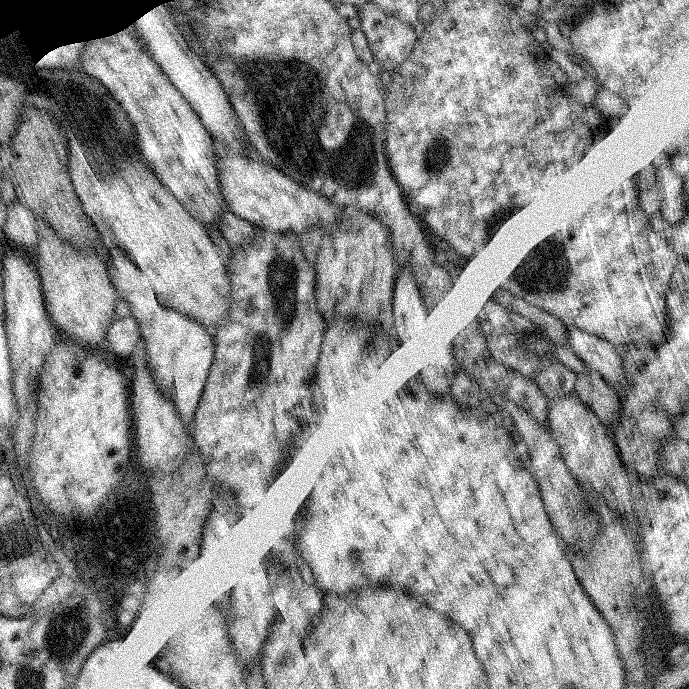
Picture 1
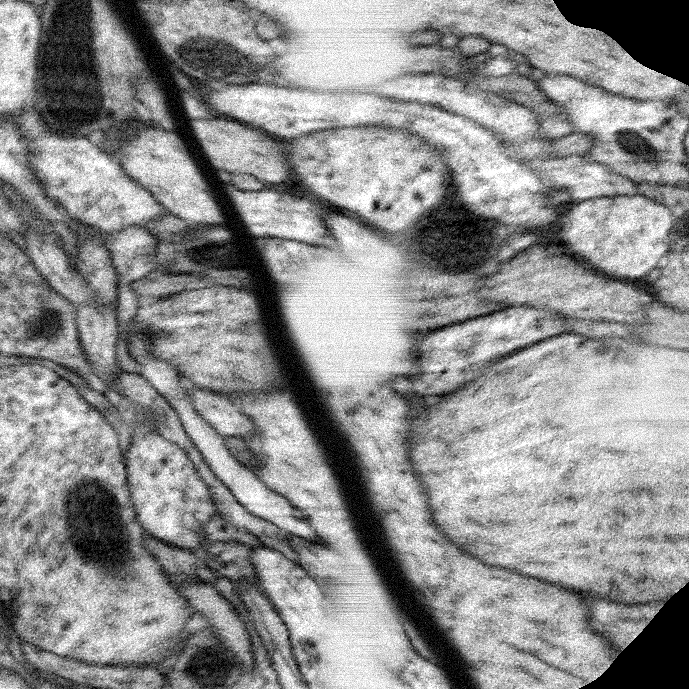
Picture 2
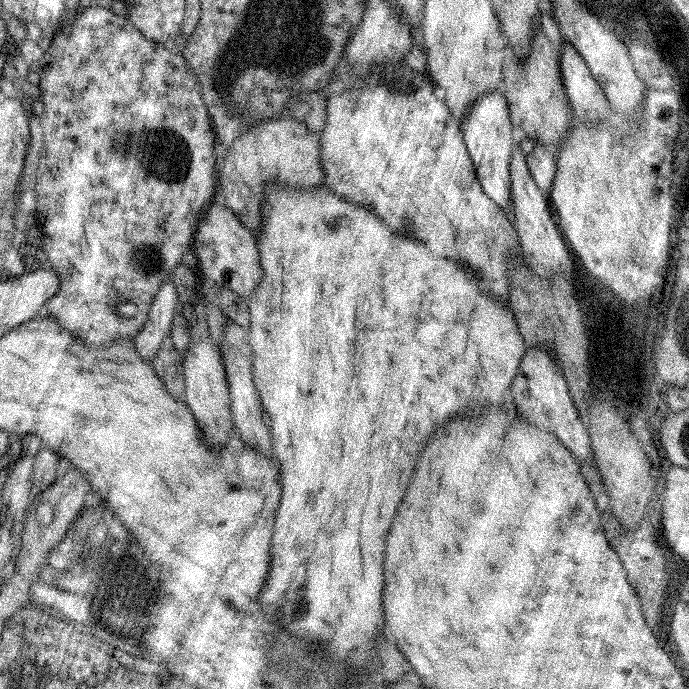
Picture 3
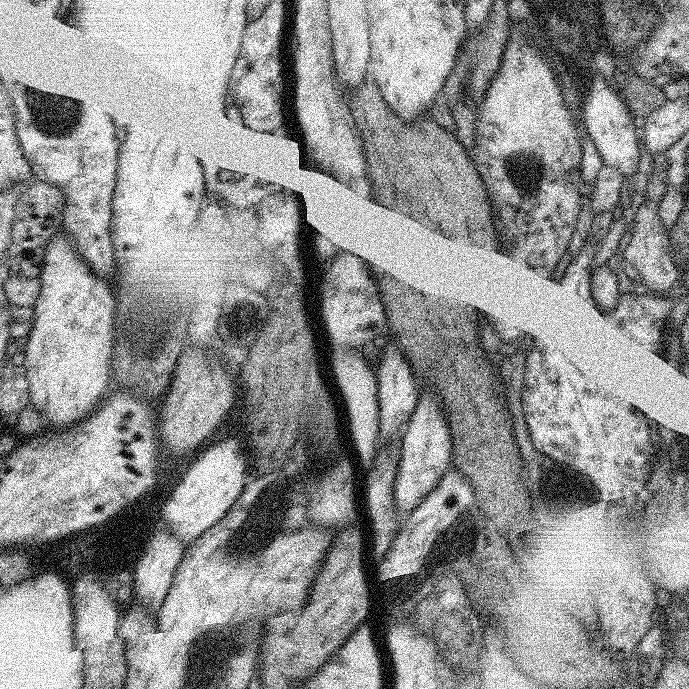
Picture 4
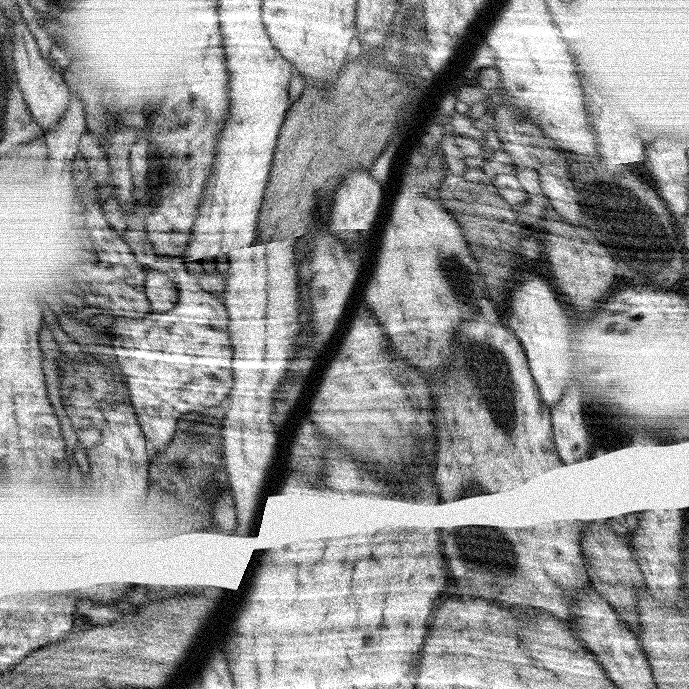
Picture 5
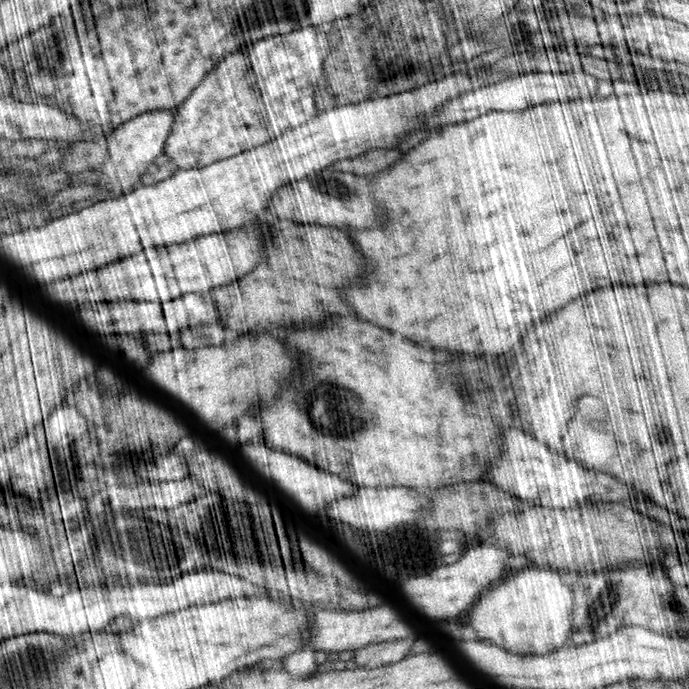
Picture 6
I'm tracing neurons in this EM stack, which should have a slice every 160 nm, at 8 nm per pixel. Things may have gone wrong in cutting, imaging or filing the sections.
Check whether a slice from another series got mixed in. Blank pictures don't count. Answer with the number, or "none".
none

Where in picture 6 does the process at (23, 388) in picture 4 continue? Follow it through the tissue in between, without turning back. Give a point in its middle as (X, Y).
(373, 655)

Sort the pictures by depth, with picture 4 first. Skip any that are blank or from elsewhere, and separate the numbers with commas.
4, 5, 6, 2, 1, 3

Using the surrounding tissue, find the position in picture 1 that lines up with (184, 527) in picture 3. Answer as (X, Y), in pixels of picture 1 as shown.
(631, 511)

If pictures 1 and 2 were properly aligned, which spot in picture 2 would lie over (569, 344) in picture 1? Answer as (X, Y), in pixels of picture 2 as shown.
(161, 543)

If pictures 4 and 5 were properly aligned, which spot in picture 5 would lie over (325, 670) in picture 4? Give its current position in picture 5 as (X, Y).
(398, 594)

